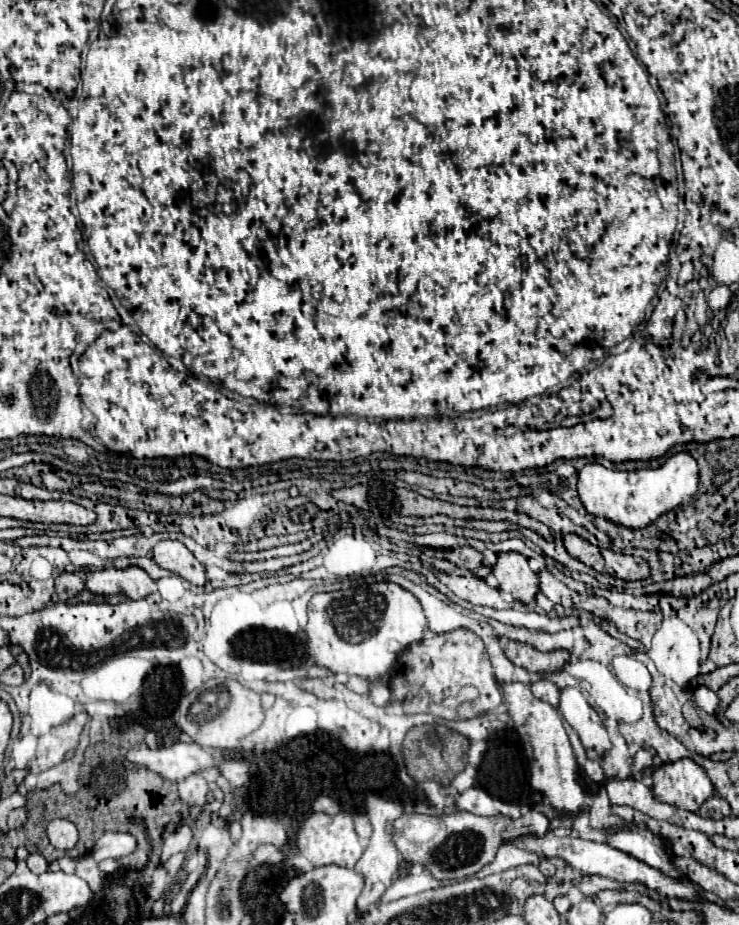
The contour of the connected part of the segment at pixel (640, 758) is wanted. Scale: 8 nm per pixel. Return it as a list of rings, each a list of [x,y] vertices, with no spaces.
[[[637,750],[637,754],[635,754],[635,770],[639,770],[639,772],[645,772],[645,770],[649,770],[651,766],[653,766],[653,756],[651,756],[651,752],[647,752],[647,750]]]

